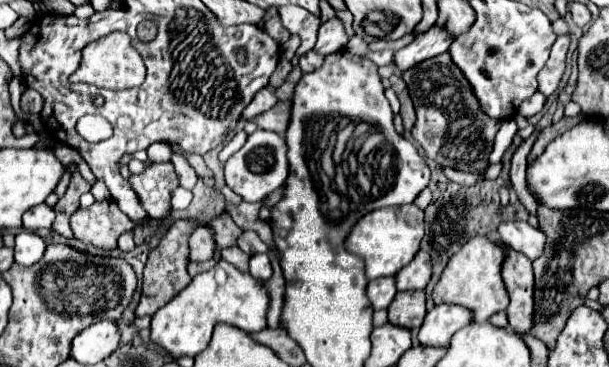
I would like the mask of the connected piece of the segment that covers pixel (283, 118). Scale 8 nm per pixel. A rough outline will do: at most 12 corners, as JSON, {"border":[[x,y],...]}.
{"border":[[278,102],[254,122],[262,130],[284,134],[292,102]]}

